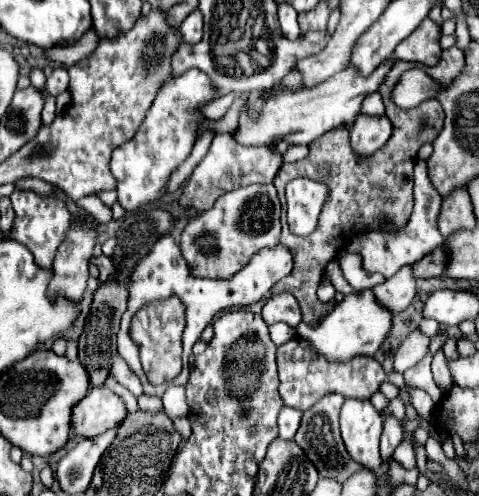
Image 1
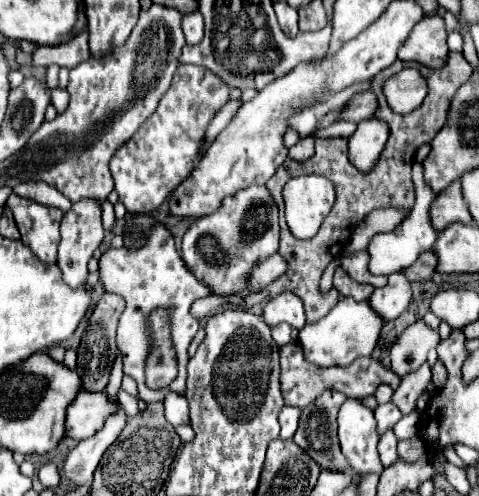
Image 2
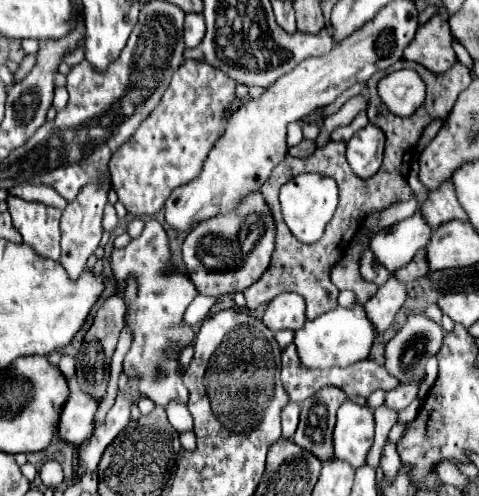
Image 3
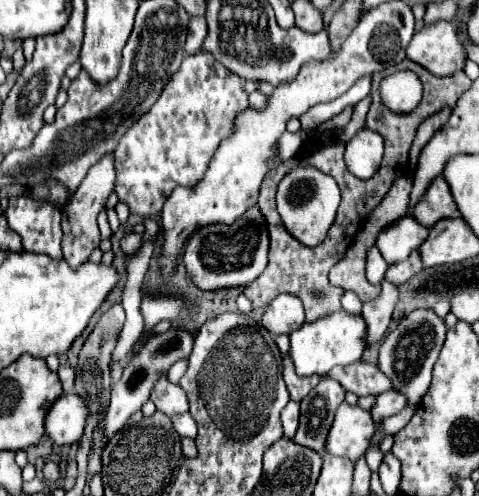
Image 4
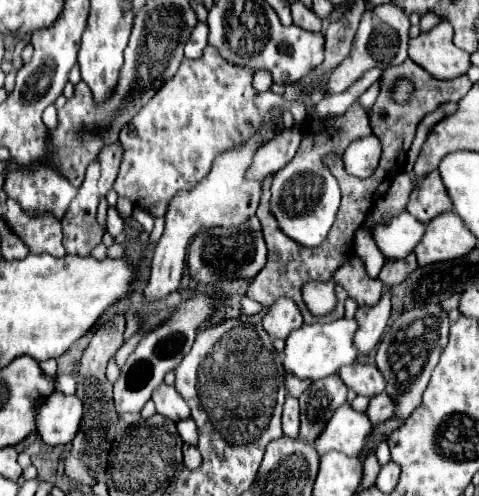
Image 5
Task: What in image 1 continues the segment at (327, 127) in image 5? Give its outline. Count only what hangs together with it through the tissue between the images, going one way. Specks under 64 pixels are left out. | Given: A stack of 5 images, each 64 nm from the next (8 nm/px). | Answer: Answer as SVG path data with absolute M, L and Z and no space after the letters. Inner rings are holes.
M296 178L286 186L288 226L294 234L306 236L314 232L324 198L328 198L328 190L314 180Z

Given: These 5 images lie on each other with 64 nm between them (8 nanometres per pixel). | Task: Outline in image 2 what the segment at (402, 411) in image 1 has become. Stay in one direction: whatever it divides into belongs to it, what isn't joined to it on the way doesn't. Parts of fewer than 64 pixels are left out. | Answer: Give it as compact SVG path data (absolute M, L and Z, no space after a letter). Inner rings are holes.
M392 402L378 406L378 408L374 410L374 414L376 414L376 420L378 420L378 432L380 432L380 434L384 432L384 428L394 426L394 424L402 418L402 412L400 412L400 410L396 408L396 404L392 404Z

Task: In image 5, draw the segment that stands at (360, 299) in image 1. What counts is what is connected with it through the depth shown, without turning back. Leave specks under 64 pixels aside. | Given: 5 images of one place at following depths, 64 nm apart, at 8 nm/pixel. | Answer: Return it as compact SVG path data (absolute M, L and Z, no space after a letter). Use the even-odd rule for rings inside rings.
M340 318L328 324L316 322L316 324L302 324L296 332L292 332L286 338L286 360L284 368L292 374L296 374L300 380L320 380L324 376L334 374L340 366L348 366L358 358L358 350L354 348L354 334L358 330L358 324L354 318Z

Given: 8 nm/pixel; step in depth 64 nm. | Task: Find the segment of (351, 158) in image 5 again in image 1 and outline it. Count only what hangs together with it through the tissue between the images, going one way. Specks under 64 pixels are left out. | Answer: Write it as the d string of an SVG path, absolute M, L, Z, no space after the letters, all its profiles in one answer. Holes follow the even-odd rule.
M358 114L354 124L350 126L350 140L352 148L360 156L368 156L380 150L392 134L392 122L388 116L370 116Z

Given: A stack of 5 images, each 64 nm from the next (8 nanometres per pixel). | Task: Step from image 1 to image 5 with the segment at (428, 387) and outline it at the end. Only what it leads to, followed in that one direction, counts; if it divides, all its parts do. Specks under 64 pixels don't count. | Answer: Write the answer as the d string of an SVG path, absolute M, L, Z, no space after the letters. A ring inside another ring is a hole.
M386 392L374 396L370 400L368 410L366 410L366 414L368 414L368 418L372 420L374 426L380 424L380 422L384 422L384 420L388 420L390 416L394 416L394 412L396 412L396 402Z

